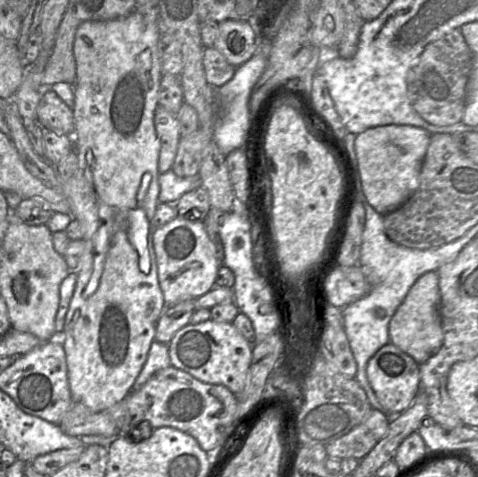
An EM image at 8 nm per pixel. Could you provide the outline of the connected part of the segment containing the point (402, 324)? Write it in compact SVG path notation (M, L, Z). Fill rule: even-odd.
M437 271L423 274L408 291L404 301L396 310L389 323L389 339L417 364L426 362L438 352L444 341L440 314L441 294Z

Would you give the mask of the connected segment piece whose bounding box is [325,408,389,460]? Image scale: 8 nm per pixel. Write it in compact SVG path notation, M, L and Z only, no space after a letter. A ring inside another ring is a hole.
M374 408L370 409L360 424L325 446L327 457L361 460L384 437L388 425L386 414Z

